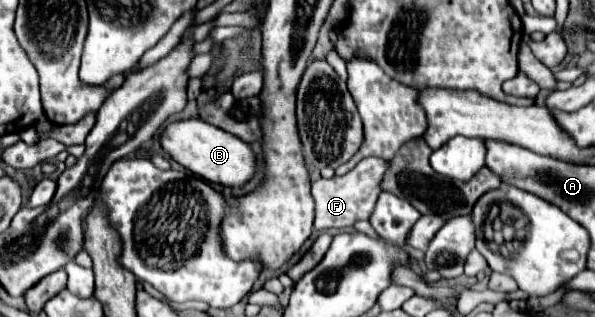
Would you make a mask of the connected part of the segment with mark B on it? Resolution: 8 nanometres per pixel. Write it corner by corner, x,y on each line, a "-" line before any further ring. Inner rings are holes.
196,117
174,121
174,123
166,125
166,129
160,135
160,145
172,161
180,163
182,167
186,167
188,171
192,171
194,175
198,175
206,181
214,181
214,183
220,183
226,187
244,185
246,181
252,179
252,175
256,171
256,157
242,139
238,139
236,135
226,133
218,127
212,127

